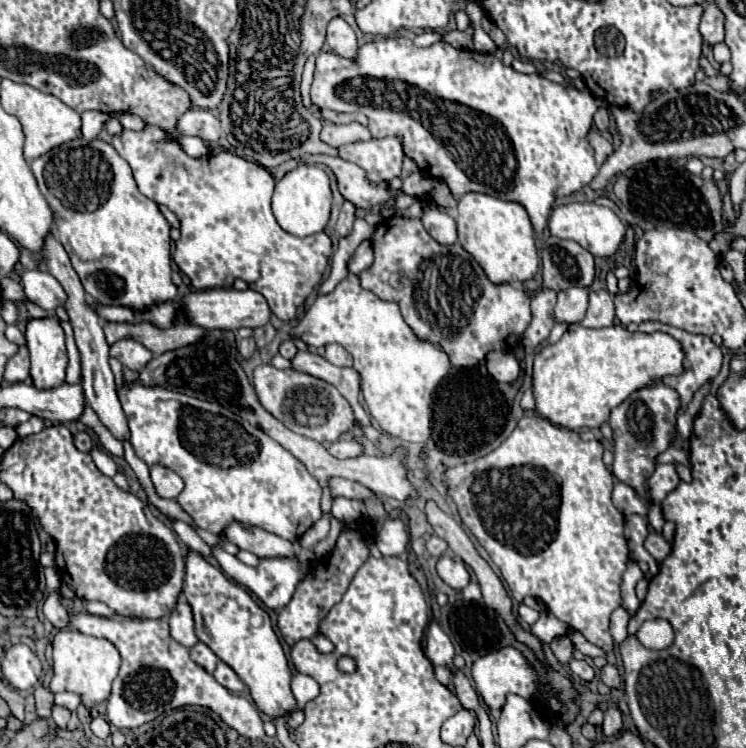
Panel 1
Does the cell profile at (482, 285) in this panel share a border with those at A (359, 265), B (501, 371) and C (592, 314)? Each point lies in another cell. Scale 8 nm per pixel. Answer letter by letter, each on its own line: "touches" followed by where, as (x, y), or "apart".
A: touches (373, 257)
B: touches (497, 350)
C: apart

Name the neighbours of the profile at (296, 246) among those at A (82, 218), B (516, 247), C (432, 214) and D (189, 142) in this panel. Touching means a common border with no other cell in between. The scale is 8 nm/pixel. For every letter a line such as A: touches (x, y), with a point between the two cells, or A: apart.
A: touches (133, 175)
B: apart
C: apart
D: touches (188, 153)

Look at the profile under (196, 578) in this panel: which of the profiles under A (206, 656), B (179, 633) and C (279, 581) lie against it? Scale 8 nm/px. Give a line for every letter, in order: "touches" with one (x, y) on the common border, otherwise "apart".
A: touches (210, 647)
B: touches (192, 615)
C: touches (235, 581)

